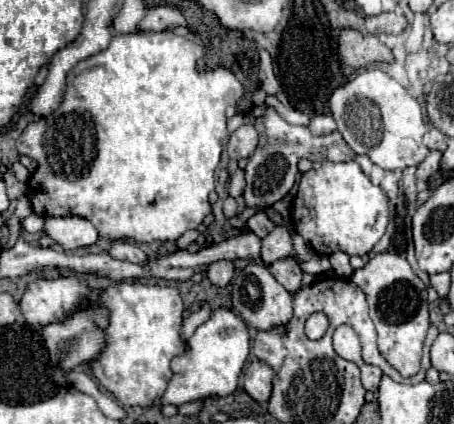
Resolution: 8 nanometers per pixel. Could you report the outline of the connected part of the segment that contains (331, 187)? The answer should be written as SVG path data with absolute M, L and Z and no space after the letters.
M314 161L312 169L302 173L298 193L292 201L292 219L296 231L320 255L344 251L348 255L366 255L380 241L388 225L388 197L372 185L356 161L332 163Z

